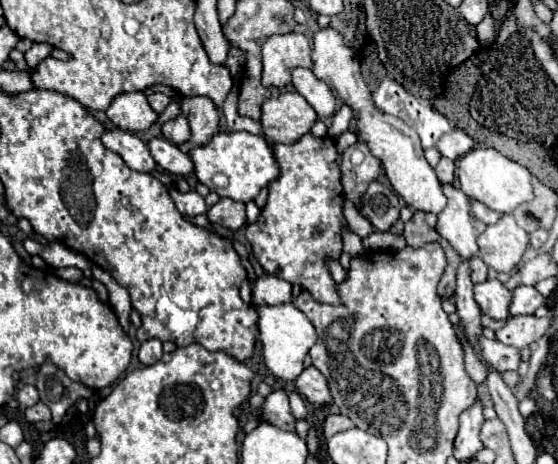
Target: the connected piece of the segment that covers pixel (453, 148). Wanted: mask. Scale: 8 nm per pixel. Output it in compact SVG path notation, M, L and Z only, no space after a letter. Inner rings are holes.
M452 130L450 134L440 138L436 148L440 150L442 156L450 160L460 160L468 150L474 148L474 140L464 130Z

